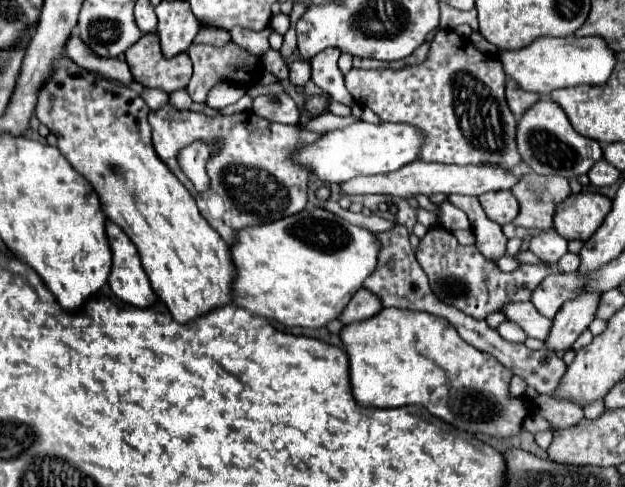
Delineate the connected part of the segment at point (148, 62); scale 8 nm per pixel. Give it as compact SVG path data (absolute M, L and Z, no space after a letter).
M144 34L134 46L130 46L130 50L126 50L126 62L130 66L130 72L134 76L136 82L140 82L146 88L160 88L168 94L182 90L188 86L190 76L192 76L192 62L190 56L186 52L174 56L174 58L164 58L160 52L160 44L158 44L158 36L156 34Z

